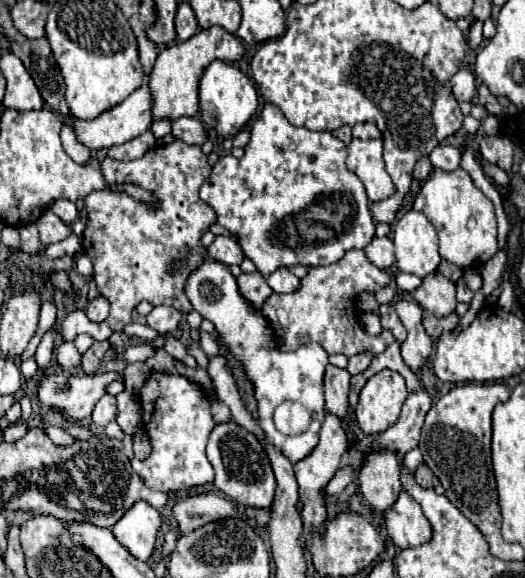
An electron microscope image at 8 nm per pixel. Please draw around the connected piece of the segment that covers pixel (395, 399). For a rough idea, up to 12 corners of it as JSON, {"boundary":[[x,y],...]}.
{"boundary":[[379,371],[359,393],[357,425],[379,435],[397,423],[405,379]]}

